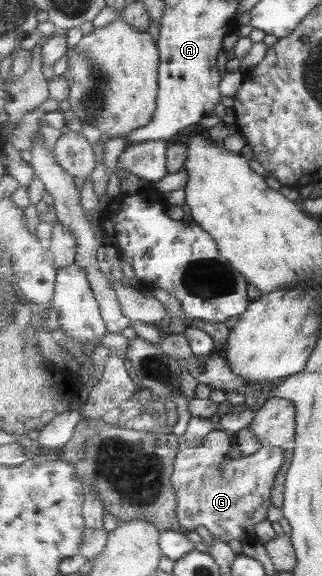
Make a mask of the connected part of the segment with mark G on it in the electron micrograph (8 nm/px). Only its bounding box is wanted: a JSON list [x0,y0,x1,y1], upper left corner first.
[173,429,284,543]

